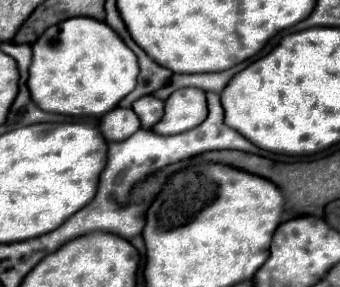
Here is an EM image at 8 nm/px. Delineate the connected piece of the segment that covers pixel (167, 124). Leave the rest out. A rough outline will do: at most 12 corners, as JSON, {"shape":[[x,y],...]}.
{"shape":[[182,88],[166,100],[152,132],[196,128],[208,116],[206,94]]}

